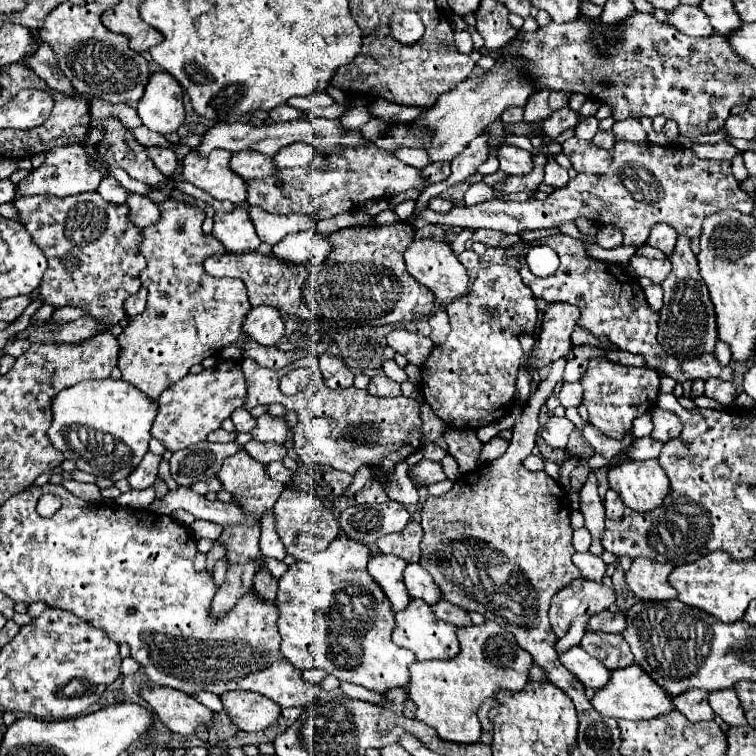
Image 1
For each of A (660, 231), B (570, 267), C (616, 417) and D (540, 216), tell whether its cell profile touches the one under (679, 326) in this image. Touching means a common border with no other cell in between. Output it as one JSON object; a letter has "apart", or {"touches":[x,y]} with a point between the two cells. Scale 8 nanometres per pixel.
{"A":{"touches":[674,246]},"B":{"touches":[657,334]},"C":"apart","D":{"touches":[684,235]}}

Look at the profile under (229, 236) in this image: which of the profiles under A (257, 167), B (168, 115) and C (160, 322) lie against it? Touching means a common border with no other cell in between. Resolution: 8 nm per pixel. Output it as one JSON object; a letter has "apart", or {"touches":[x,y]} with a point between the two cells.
{"A":"apart","B":"apart","C":{"touches":[219,241]}}

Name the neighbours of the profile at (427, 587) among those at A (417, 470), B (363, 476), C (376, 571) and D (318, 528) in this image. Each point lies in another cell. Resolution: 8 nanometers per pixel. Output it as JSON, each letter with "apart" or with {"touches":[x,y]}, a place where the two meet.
{"A":"apart","B":"apart","C":{"touches":[404,583]},"D":"apart"}

